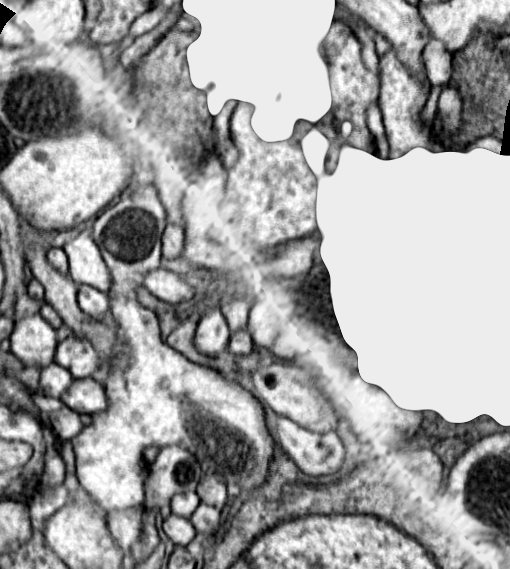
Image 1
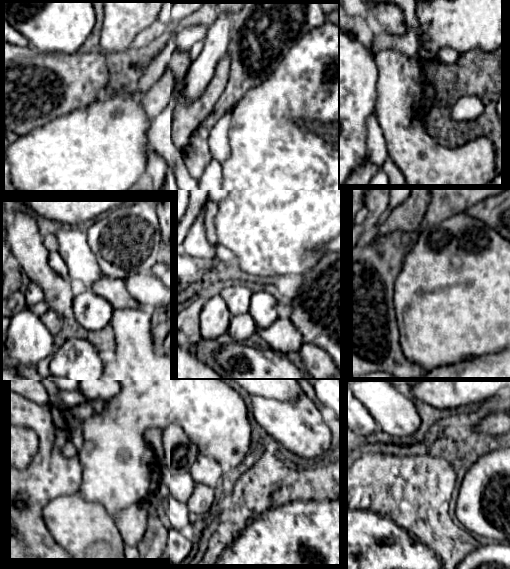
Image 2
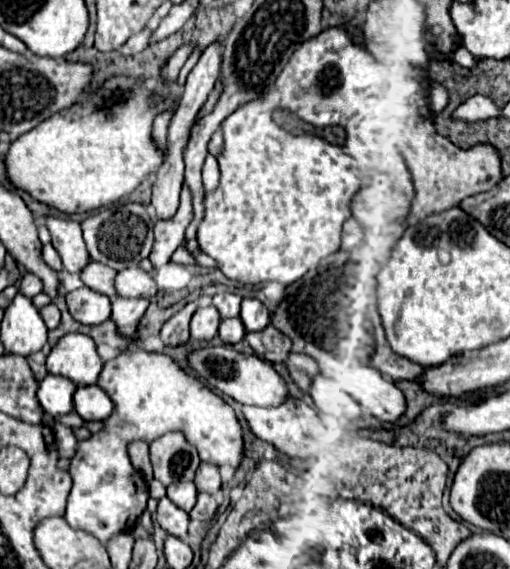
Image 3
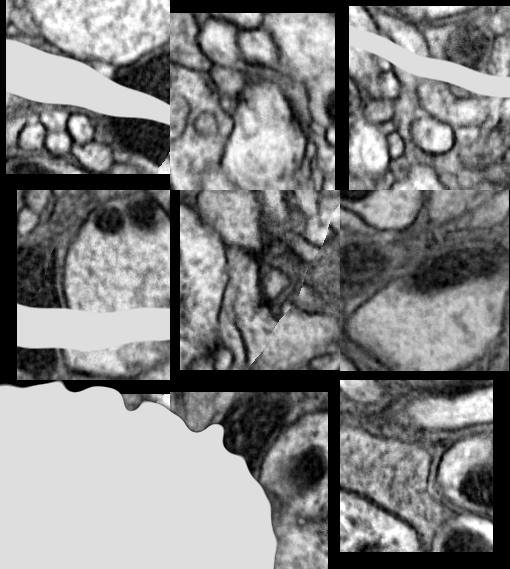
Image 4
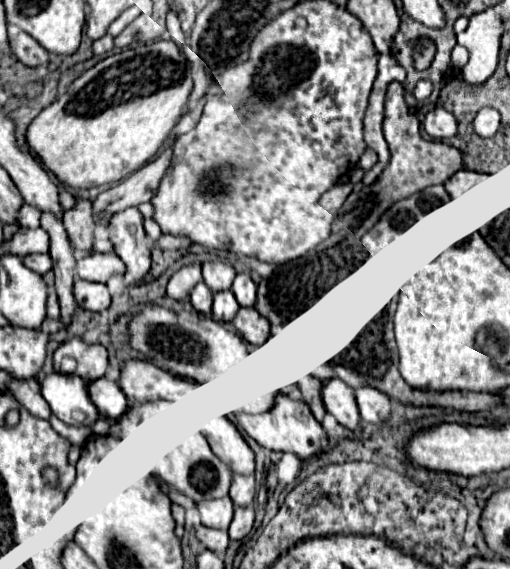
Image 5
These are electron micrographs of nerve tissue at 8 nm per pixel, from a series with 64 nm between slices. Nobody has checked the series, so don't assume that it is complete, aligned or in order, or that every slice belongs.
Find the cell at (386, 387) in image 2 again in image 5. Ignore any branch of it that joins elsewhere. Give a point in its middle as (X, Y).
(373, 406)

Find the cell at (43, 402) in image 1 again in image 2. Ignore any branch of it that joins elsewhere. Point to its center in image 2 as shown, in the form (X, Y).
(73, 400)

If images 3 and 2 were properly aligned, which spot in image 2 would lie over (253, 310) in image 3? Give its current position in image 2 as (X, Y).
(262, 301)

